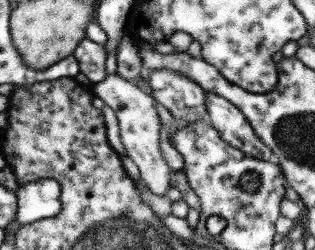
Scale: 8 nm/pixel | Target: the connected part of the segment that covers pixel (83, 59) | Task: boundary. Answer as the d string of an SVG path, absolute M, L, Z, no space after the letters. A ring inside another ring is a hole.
M85 38L76 45L73 55L78 61L80 72L86 75L93 85L103 81L109 75L105 71L107 59L105 45Z

